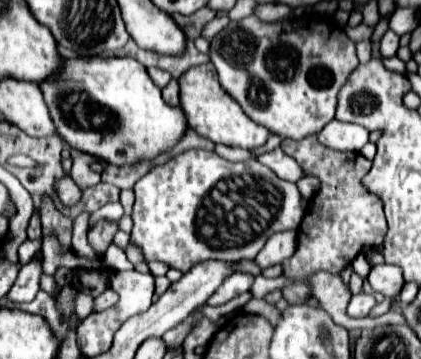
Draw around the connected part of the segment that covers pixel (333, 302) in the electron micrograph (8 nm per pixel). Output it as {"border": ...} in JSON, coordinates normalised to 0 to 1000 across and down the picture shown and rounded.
{"border":[[[748,760],[739,772],[739,816],[758,833],[762,855],[791,883],[800,905],[815,905],[819,916],[867,916],[867,911],[895,911],[914,894],[924,894],[924,877],[910,877],[900,889],[834,889],[819,872],[819,855],[834,833],[834,811],[815,794],[805,766],[786,760]]]}

